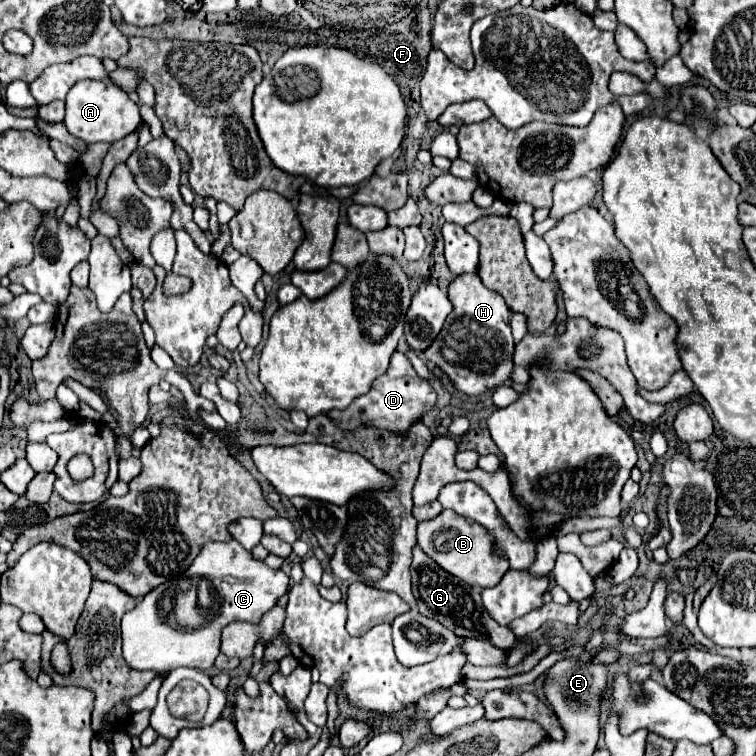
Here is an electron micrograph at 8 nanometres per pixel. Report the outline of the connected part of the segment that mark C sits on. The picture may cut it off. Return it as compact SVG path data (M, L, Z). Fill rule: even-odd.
M211 542L205 544L201 554L193 560L191 568L173 584L167 586L167 598L161 594L161 586L143 596L137 606L127 612L121 620L123 634L123 658L133 670L155 670L159 676L167 676L171 670L179 666L211 670L215 666L215 658L219 654L221 644L221 628L231 622L249 622L259 624L261 618L277 604L279 596L285 596L289 590L289 576L283 570L271 570L265 562L257 562L251 552L241 548L239 542ZM161 598L165 598L165 612Z

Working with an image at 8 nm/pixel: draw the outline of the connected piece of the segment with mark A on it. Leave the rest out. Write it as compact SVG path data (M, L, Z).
M81 80L77 82L67 98L65 98L67 110L65 110L65 128L85 140L87 144L91 142L117 142L121 138L125 138L129 132L133 132L137 128L137 124L141 122L139 116L139 106L125 94L121 92L117 86L113 86L111 82L103 80Z

